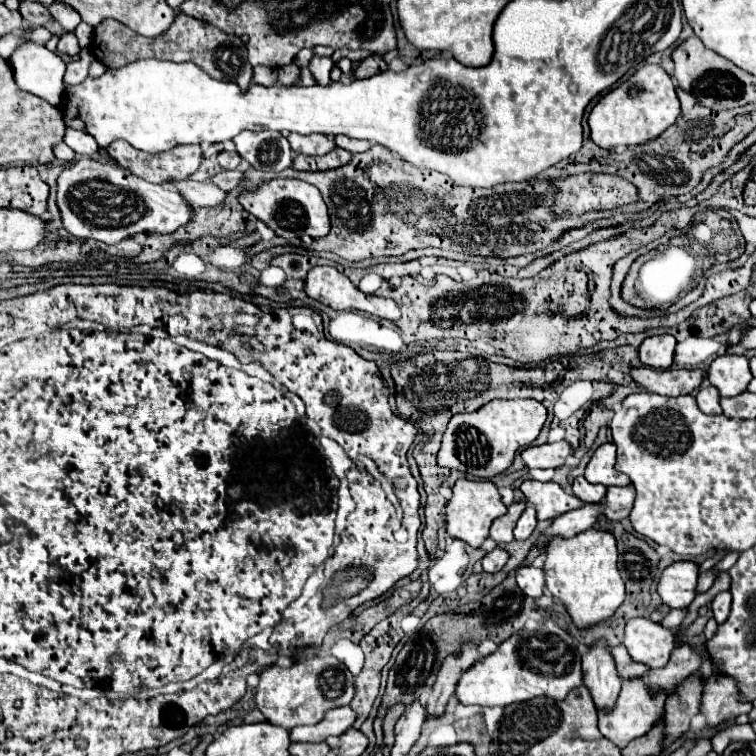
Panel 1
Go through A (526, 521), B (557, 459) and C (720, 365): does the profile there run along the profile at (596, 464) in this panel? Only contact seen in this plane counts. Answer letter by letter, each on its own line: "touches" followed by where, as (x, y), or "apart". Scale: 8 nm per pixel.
A: apart
B: apart
C: apart

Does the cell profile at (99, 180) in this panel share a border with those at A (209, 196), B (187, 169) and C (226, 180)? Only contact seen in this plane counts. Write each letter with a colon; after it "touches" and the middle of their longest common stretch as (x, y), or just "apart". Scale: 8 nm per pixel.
A: touches (179, 193)
B: touches (136, 174)
C: apart

